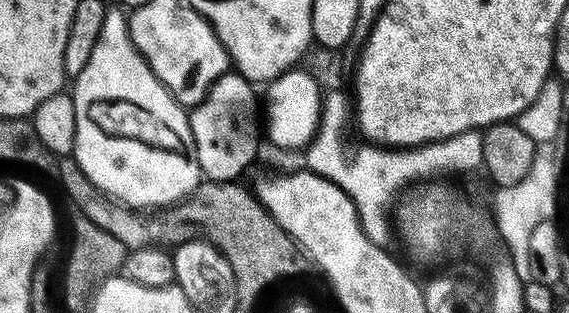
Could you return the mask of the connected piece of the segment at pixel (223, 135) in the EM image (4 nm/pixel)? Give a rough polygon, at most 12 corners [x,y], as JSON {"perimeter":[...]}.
{"perimeter":[[215,79],[190,109],[199,171],[238,181],[259,152],[251,81]]}

